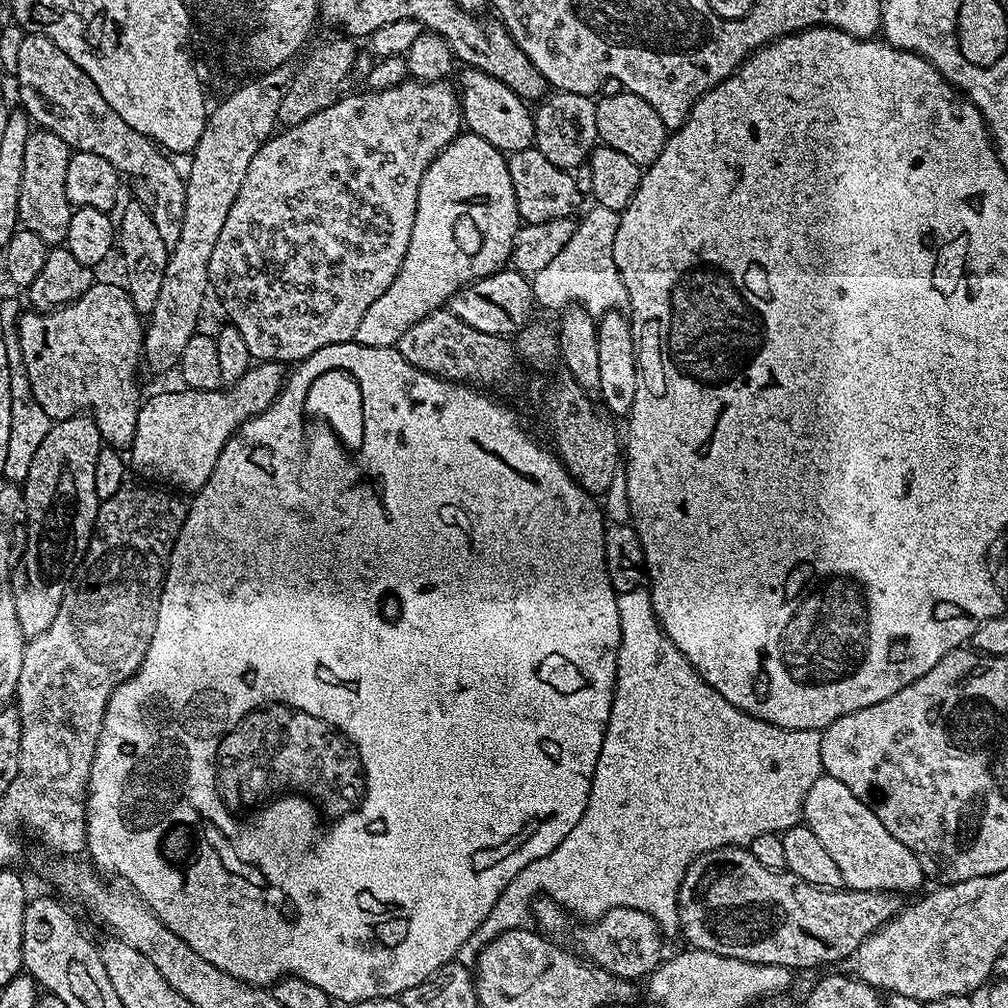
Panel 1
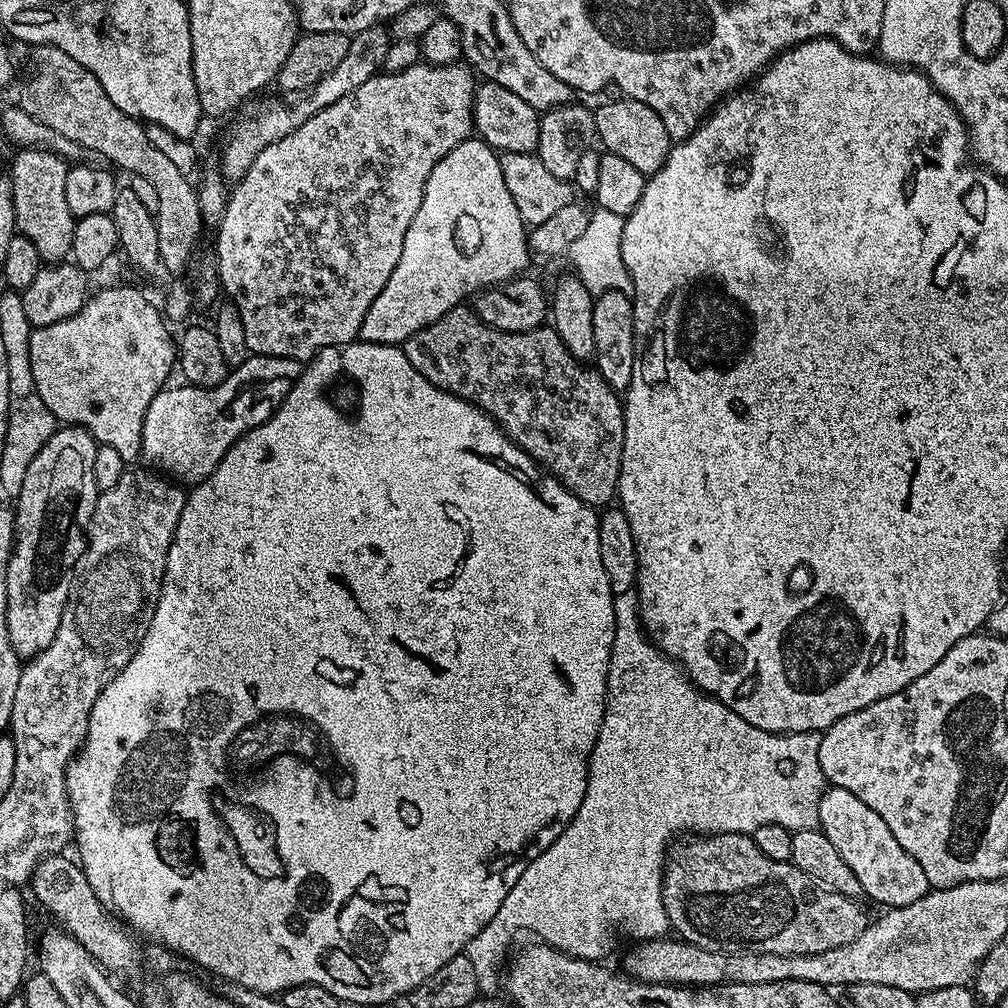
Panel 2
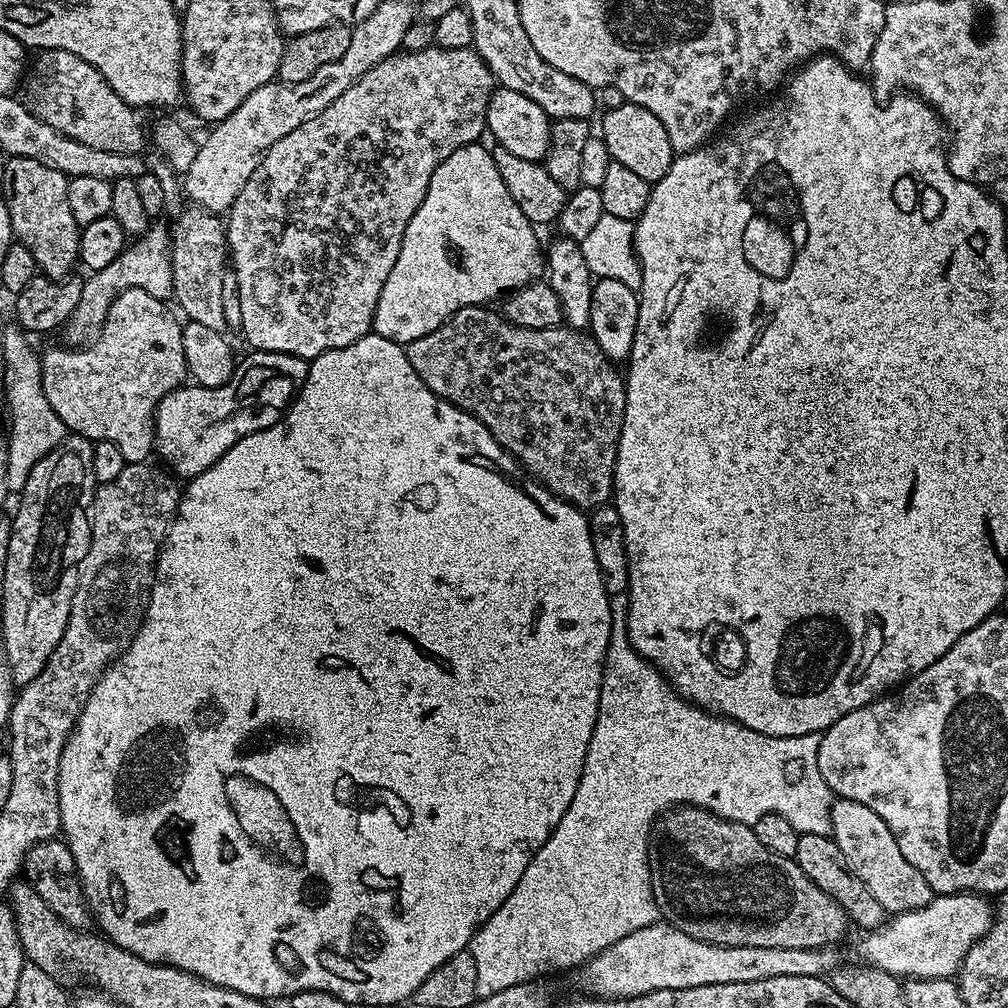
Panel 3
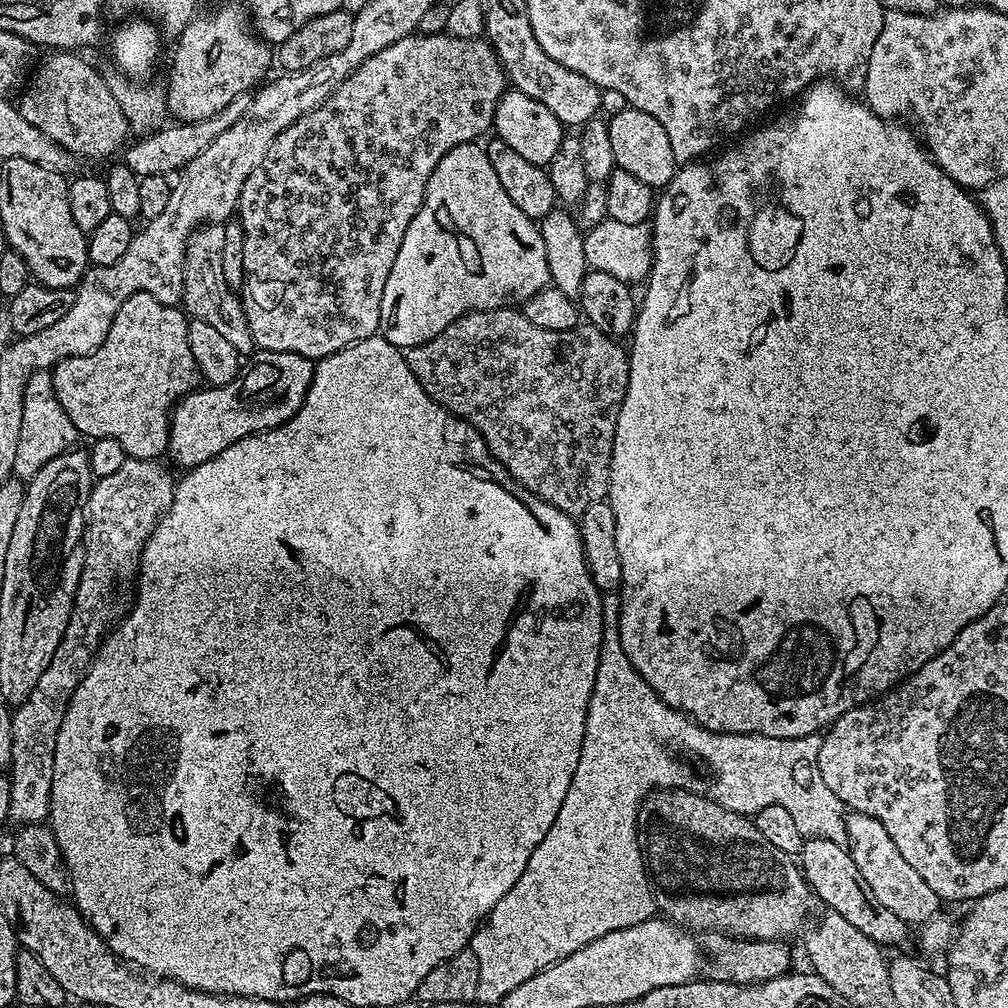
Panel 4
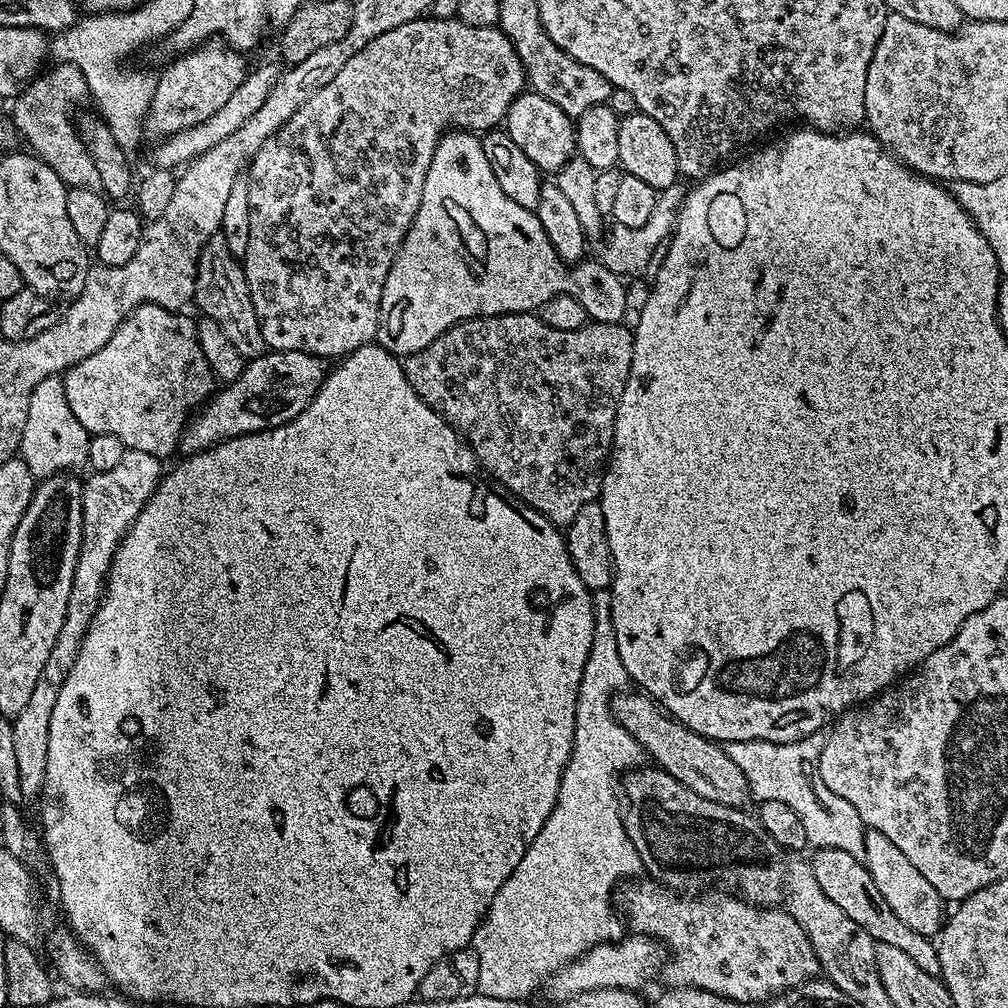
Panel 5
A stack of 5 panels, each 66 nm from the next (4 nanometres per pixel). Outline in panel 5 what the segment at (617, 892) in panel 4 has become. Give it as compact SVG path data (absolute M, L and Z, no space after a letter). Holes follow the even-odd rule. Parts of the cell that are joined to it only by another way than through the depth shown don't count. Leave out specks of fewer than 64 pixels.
M603 588L592 593L592 605L594 642L590 642L586 670L582 670L582 682L578 686L574 746L564 767L562 782L558 786L556 805L554 810L550 810L550 818L546 818L546 826L538 830L538 834L532 839L532 845L528 847L526 854L522 854L522 862L518 862L510 878L506 878L498 894L494 894L494 902L472 936L471 947L478 954L478 993L481 996L507 1000L531 997L531 992L539 984L541 987L552 973L560 971L570 961L577 960L594 945L611 941L621 924L614 911L616 883L635 877L636 871L639 873L642 868L638 850L634 850L630 834L626 834L624 817L618 808L616 812L616 792L618 796L618 781L622 774L641 767L643 760L640 759L645 759L646 753L612 713L612 697L627 689L630 681L626 666L622 666L616 649L611 591ZM818 731L801 740L785 744L775 744L769 740L734 740L727 745L726 751L730 758L734 758L738 770L742 770L742 774L746 774L748 791L757 801L774 799L786 802L786 805L798 814L802 820L803 829L806 830L808 843L813 849L837 848L838 850L846 850L846 854L863 857L866 829L862 818L858 818L858 810L854 810L854 806L850 806L850 802L846 802L846 798L838 798L838 794L834 794L830 790L830 786L826 786L826 782L822 782L820 777L818 762L824 738L825 733Z

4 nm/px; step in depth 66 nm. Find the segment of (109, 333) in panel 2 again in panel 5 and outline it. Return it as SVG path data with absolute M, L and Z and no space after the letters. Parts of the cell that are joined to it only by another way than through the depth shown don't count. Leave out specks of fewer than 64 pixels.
M157 304L138 306L132 309L118 330L114 330L114 338L110 338L98 354L82 358L82 362L63 373L66 402L70 402L74 418L86 426L89 434L114 434L114 438L122 438L125 449L142 450L142 454L154 454L161 458L177 451L194 410L199 409L214 392L212 371L202 354L202 346L198 346L196 341L196 320L184 314L183 311Z

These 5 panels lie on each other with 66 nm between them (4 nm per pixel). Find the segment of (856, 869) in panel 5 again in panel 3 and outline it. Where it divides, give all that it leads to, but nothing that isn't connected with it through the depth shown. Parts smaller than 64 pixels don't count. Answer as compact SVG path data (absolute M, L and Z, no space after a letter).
M800 834L797 838L797 852L794 859L796 865L806 874L806 878L814 882L814 886L830 894L834 902L842 906L842 910L855 927L857 924L858 927L864 928L863 930L875 930L885 923L886 913L882 902L878 902L878 898L874 898L870 890L866 890L862 878L858 878L844 865L842 854L836 843L832 841L831 835Z

